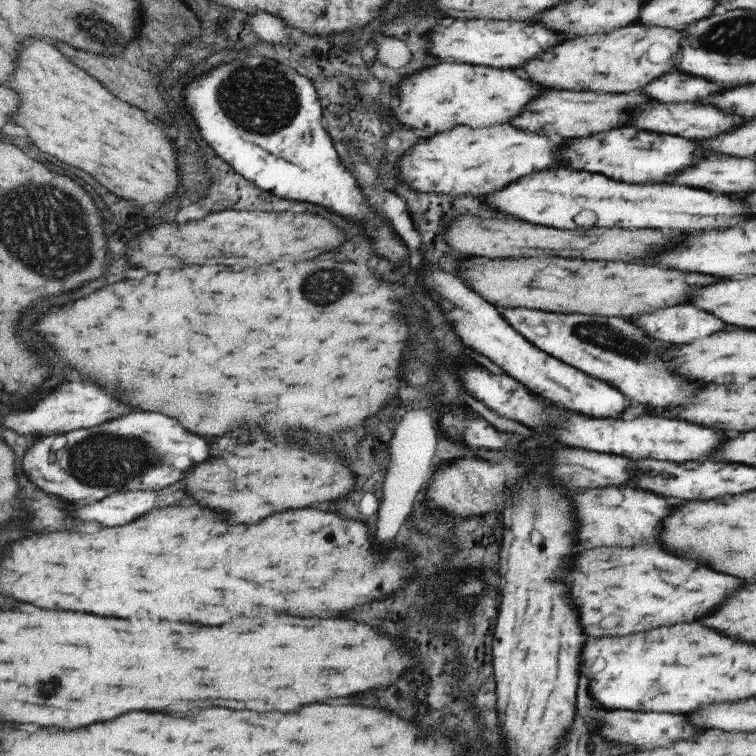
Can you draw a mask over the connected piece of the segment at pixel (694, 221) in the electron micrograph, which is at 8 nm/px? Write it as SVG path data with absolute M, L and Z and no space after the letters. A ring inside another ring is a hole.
M563 166L519 178L507 188L489 194L489 204L513 218L567 230L573 230L573 218L575 228L589 228L589 218L593 218L595 226L619 226L627 230L681 230L687 234L699 230L729 228L749 218L747 204L737 198L675 184L623 184L601 174L577 172Z

